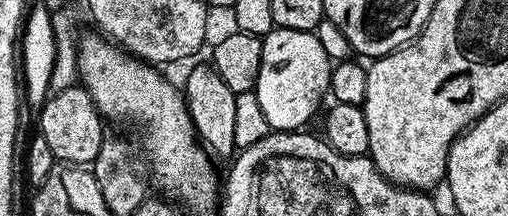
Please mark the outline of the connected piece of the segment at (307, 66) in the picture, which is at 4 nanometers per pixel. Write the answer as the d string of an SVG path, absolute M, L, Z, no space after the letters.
M275 27L262 39L262 56L260 57L260 77L258 78L258 100L260 109L264 109L264 117L268 117L268 125L276 131L296 131L305 128L306 122L323 106L322 98L327 98L330 89L330 73L332 60L324 53L324 45L320 45L317 34L313 31L297 31Z

